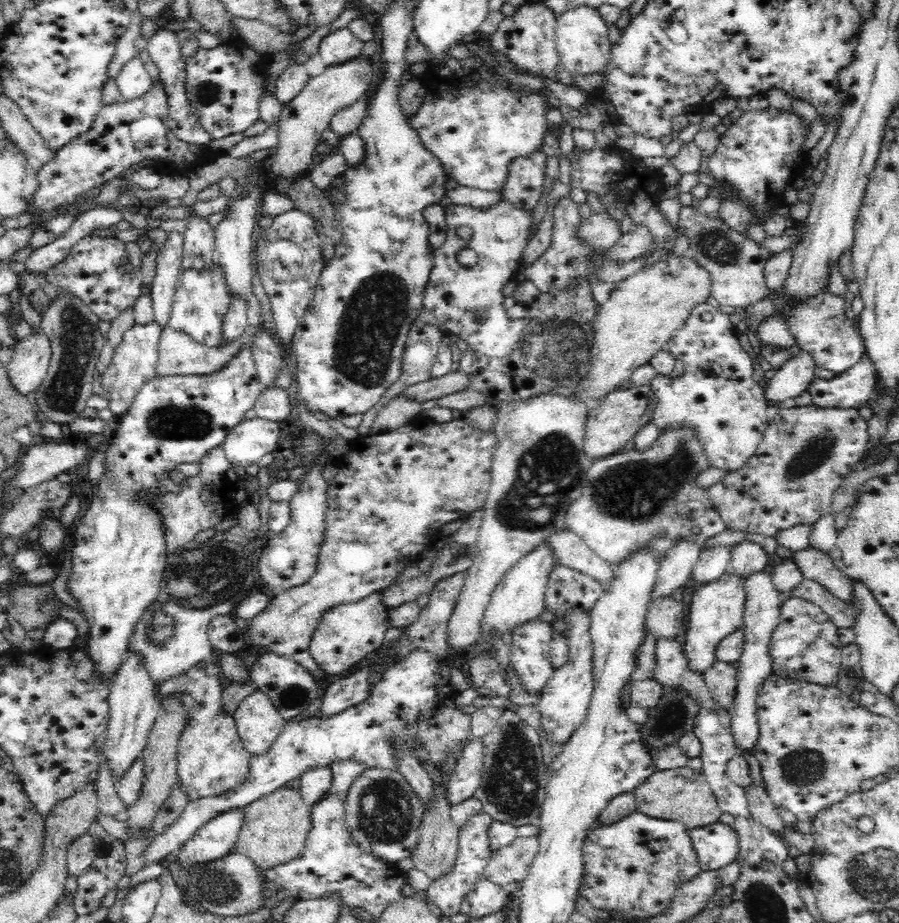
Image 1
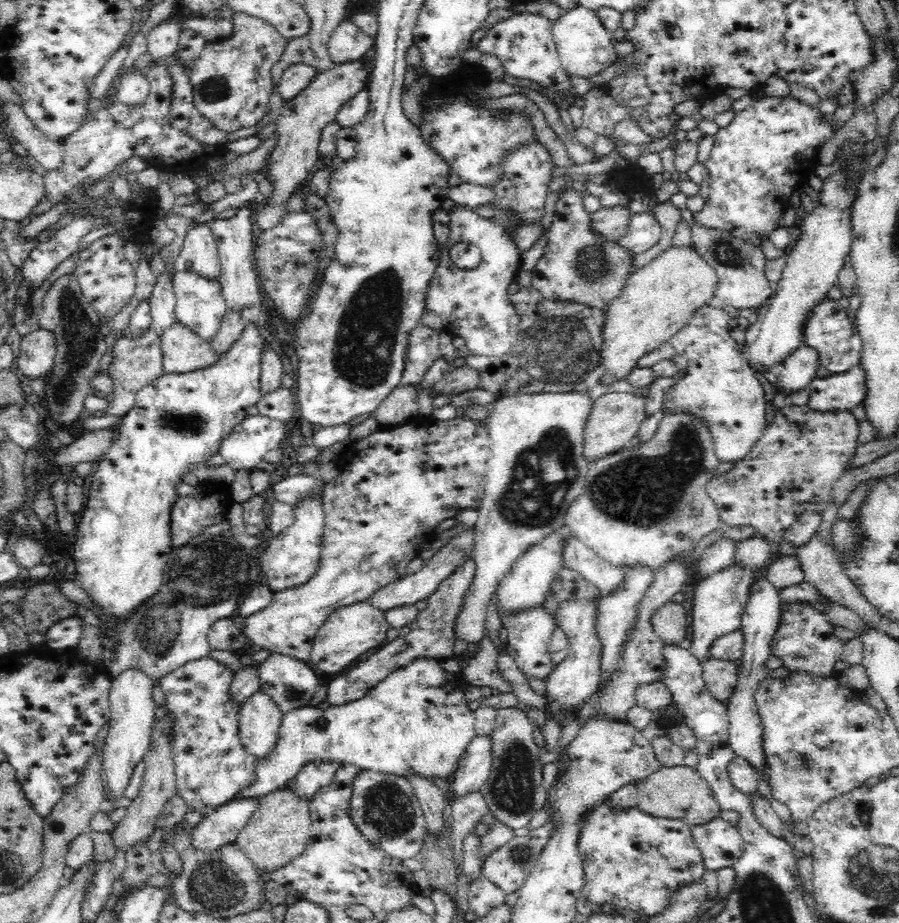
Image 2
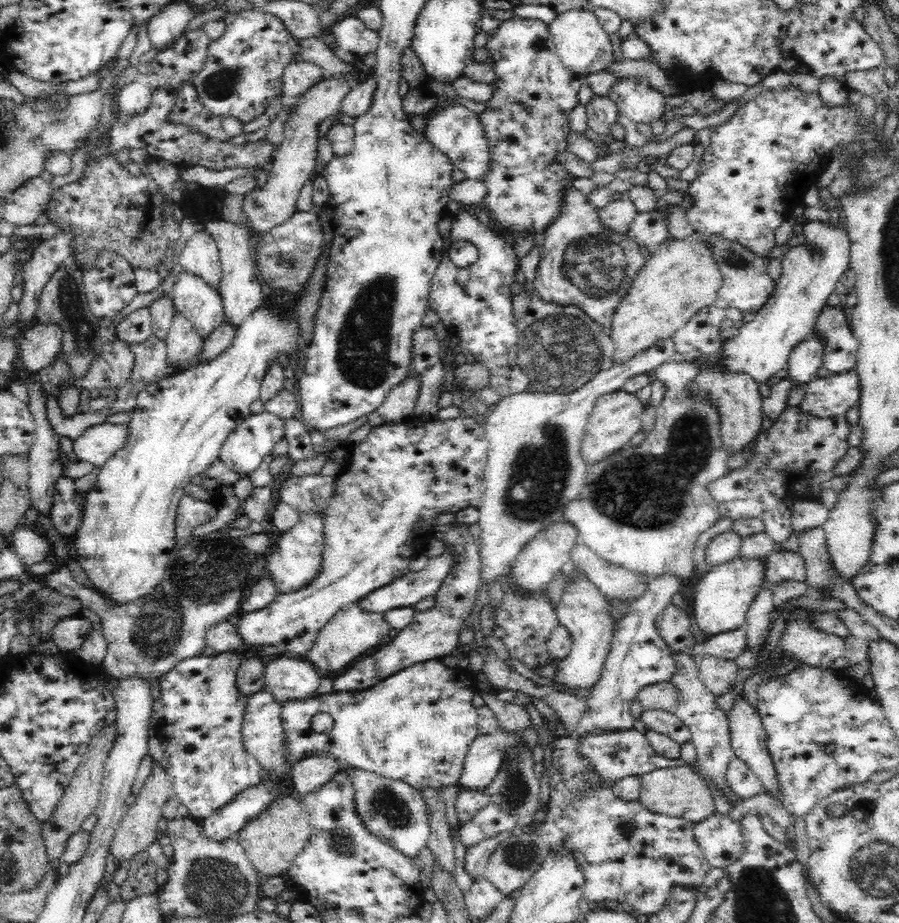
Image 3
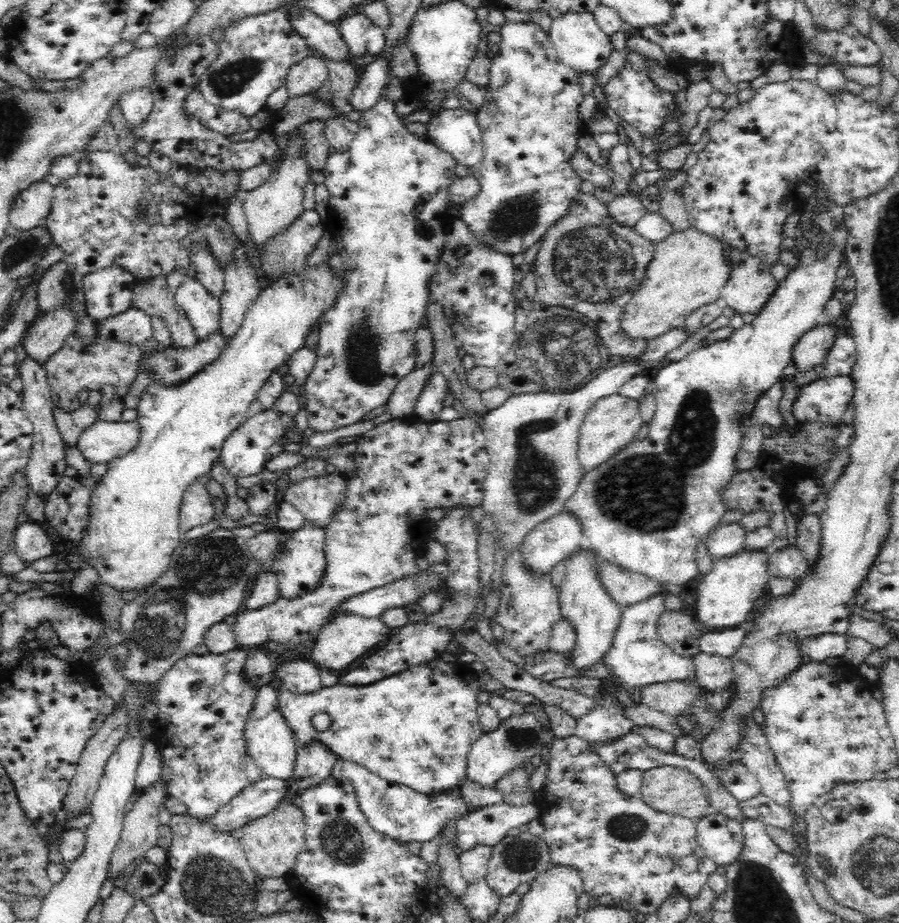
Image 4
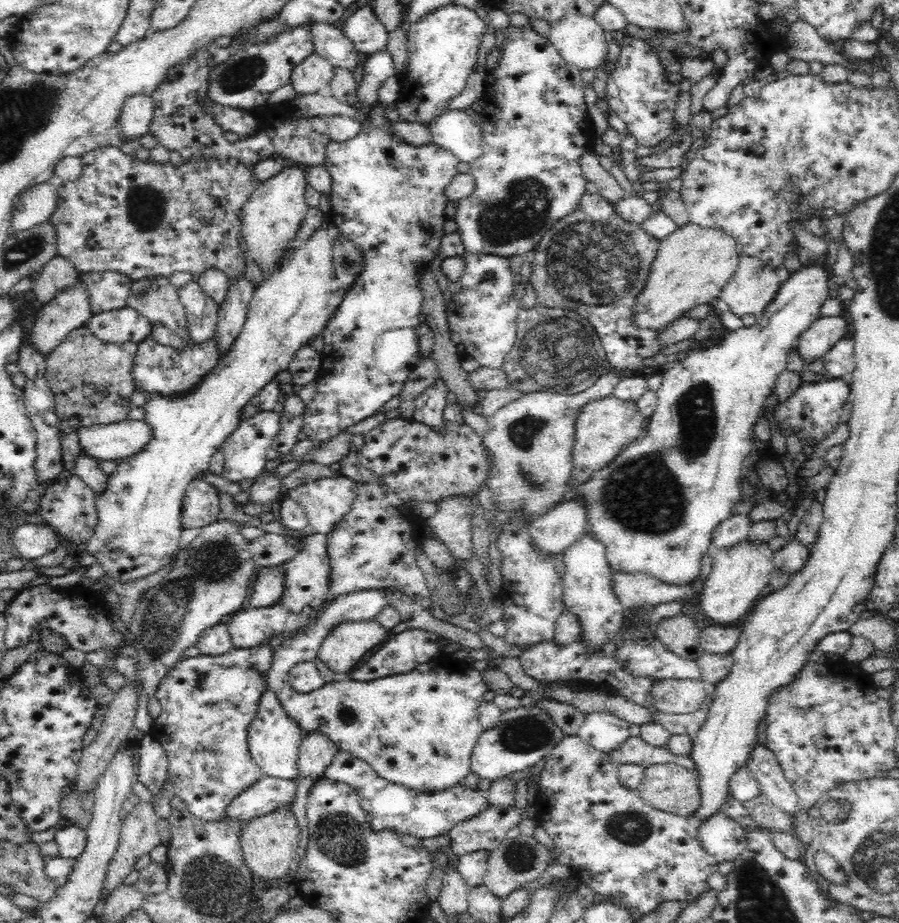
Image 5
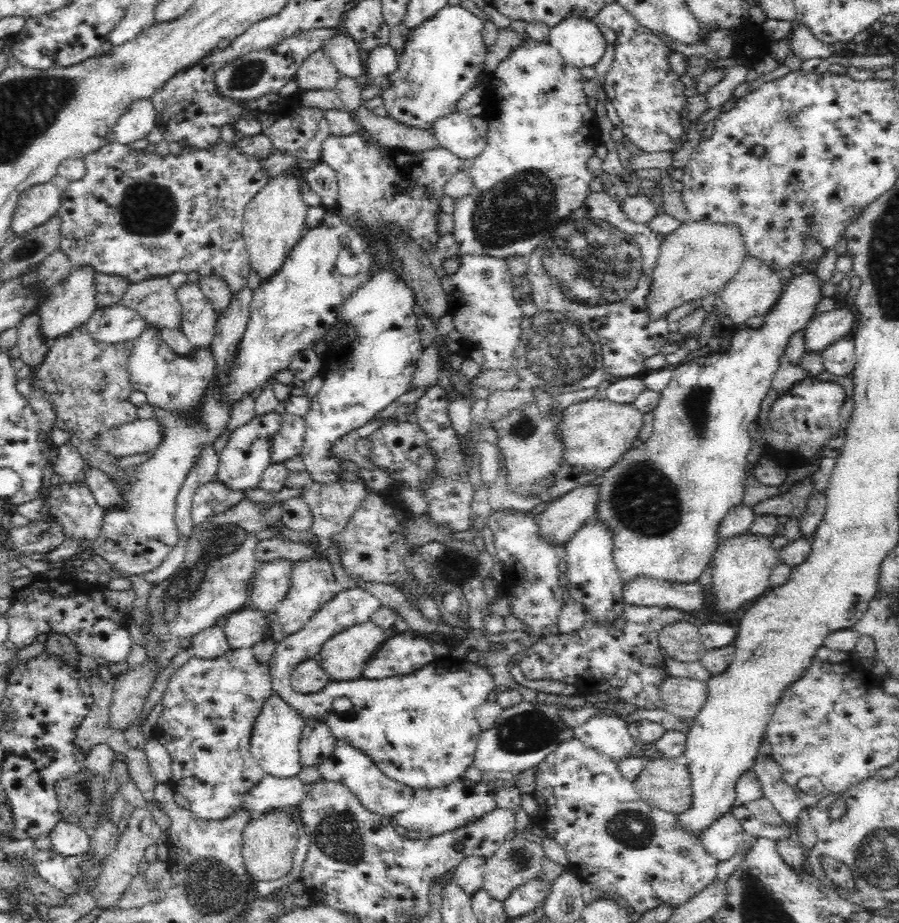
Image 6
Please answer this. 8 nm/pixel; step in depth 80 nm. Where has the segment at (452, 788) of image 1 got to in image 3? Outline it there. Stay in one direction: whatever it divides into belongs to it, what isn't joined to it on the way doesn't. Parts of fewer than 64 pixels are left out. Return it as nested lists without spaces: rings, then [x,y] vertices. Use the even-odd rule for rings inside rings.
[[[533,726],[522,732],[522,736],[498,730],[491,734],[479,735],[469,746],[458,780],[459,788],[486,788],[502,768],[506,760],[506,748],[521,742],[533,749],[539,743],[538,736]]]

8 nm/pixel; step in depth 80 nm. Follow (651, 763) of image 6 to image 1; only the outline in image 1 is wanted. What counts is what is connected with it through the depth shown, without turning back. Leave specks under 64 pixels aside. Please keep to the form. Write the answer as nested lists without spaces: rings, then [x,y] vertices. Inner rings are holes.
[[[688,765],[670,770],[656,770],[633,791],[638,811],[652,818],[682,822],[689,829],[718,822],[723,814],[707,778],[701,771],[695,771]]]

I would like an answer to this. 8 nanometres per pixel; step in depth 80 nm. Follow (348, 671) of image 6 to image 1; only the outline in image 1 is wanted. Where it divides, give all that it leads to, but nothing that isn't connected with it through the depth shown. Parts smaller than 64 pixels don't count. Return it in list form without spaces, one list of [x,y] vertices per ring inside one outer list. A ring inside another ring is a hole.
[[[380,592],[370,594],[354,603],[337,605],[328,610],[312,635],[309,652],[316,665],[326,674],[344,674],[358,666],[368,654],[382,650],[384,635],[391,628],[388,612],[390,608],[382,604]]]

